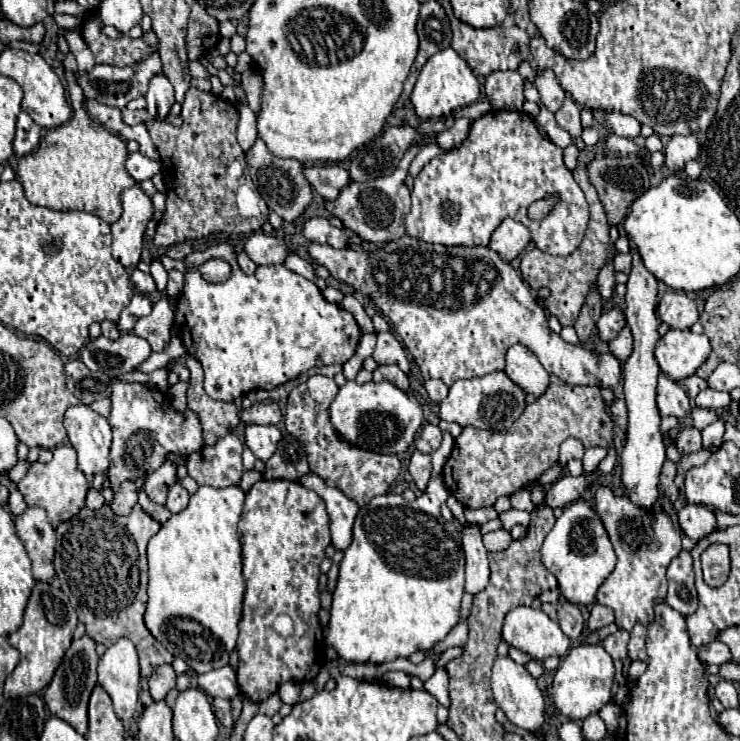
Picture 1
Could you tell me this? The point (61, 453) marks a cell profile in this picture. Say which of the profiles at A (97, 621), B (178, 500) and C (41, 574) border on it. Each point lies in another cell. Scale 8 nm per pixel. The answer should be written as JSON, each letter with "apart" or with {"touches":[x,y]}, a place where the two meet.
{"A":{"touches":[71,517]},"B":"apart","C":{"touches":[45,512]}}

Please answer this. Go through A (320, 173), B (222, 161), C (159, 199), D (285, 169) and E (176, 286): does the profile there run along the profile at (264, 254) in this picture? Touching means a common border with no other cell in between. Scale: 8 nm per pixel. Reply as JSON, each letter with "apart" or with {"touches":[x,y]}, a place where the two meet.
{"A":"apart","B":{"touches":[252,233]},"C":"apart","D":"apart","E":"apart"}

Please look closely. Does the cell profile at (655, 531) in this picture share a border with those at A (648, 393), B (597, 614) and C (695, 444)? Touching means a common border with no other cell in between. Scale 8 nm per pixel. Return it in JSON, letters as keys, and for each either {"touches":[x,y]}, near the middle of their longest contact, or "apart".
{"A":{"touches":[639,506]},"B":{"touches":[609,608]},"C":"apart"}

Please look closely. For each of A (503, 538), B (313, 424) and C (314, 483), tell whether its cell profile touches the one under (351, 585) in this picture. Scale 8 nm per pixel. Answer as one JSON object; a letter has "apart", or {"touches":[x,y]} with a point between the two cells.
{"A":"apart","B":{"touches":[374,498]},"C":{"touches":[352,531]}}

